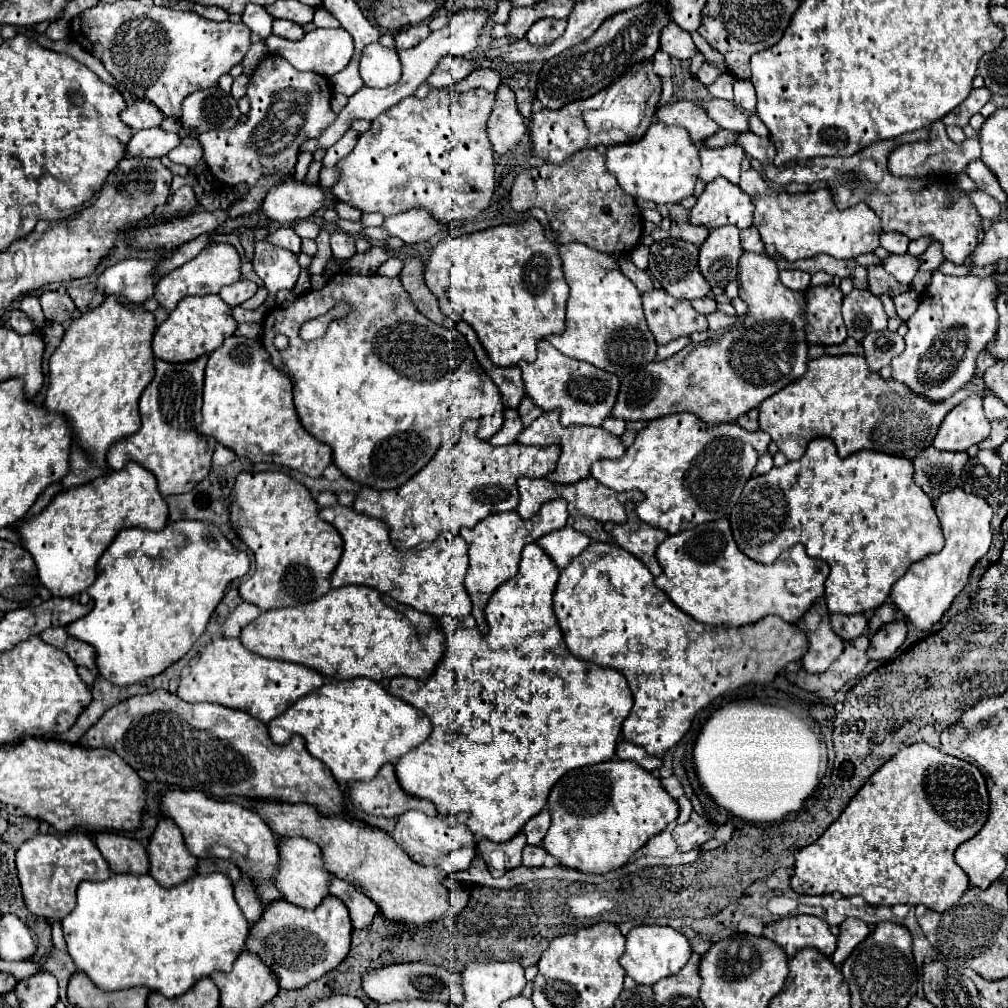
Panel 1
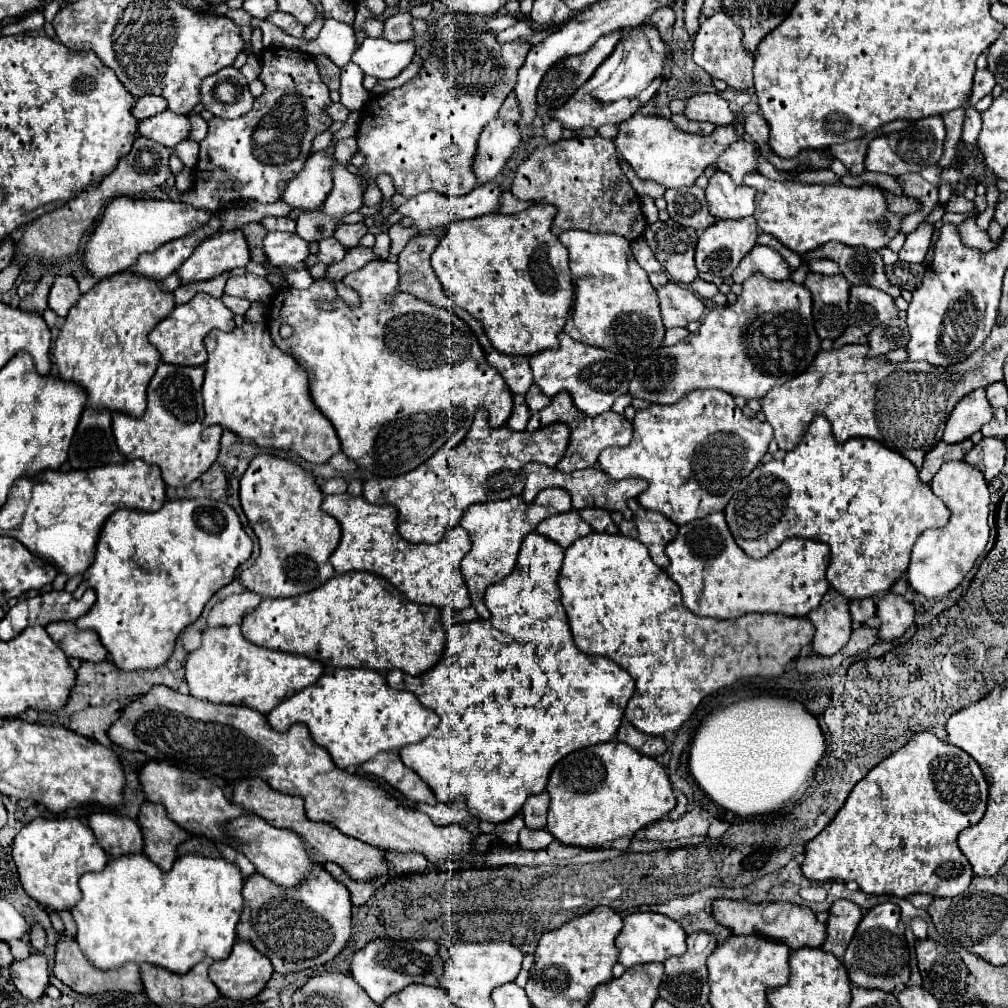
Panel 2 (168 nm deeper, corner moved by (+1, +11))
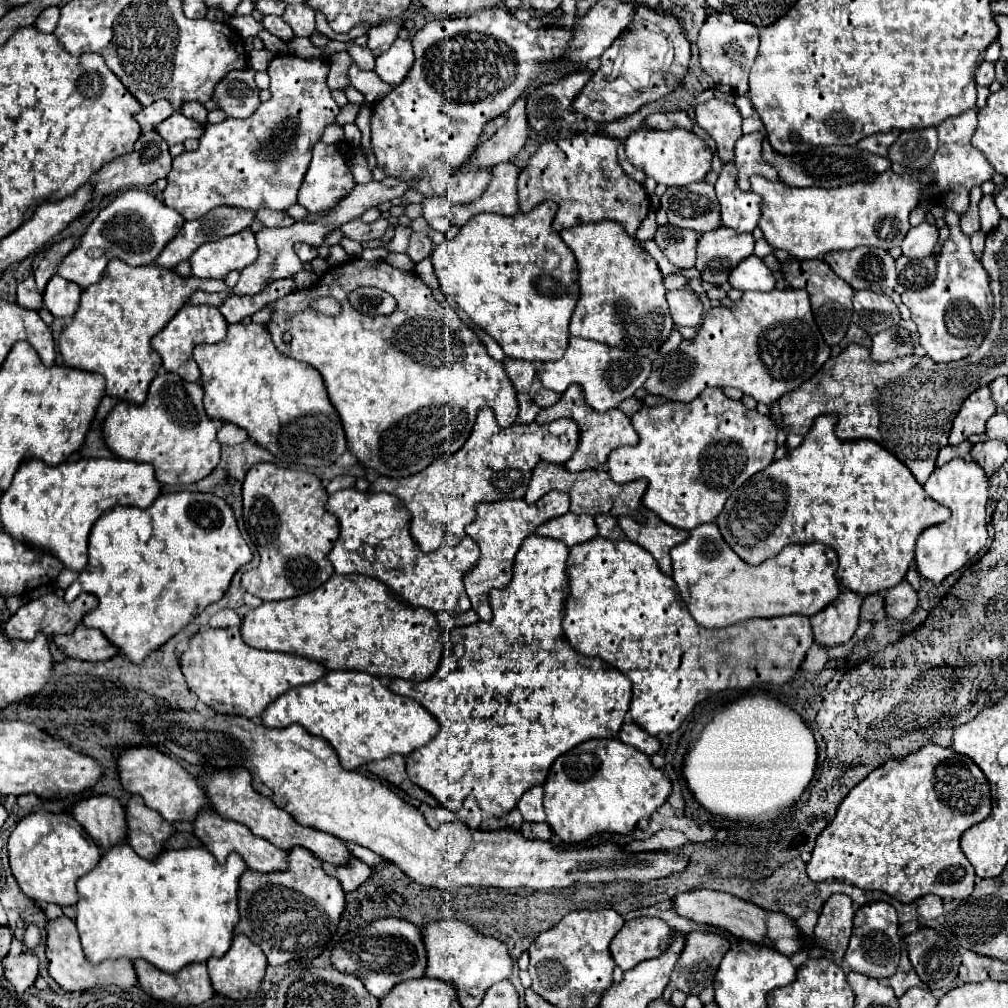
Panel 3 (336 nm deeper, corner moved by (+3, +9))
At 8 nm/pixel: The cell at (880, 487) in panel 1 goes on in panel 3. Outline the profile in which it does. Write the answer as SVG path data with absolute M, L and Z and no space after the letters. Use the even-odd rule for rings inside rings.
M821 415L815 419L803 443L789 451L781 461L773 461L767 469L755 473L741 489L737 489L717 517L717 527L725 543L749 565L763 563L781 553L789 543L823 543L837 551L837 581L843 589L873 595L899 585L915 557L915 541L919 533L931 525L949 519L951 511L933 501L909 469L897 461L887 449L869 439L841 441L835 435L837 417Z

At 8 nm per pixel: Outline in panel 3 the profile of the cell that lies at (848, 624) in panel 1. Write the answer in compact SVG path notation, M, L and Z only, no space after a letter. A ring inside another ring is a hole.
M869 595L863 599L861 621L881 621L885 617L885 599L883 595Z

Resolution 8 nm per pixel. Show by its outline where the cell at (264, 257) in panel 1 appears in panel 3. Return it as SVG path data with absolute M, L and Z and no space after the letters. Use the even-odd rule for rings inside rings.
M295 243L295 253L299 255L299 259L303 263L309 263L309 261L313 261L317 257L317 247L307 245L307 243Z

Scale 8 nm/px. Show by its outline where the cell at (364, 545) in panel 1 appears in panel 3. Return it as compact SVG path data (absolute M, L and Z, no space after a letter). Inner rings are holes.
M341 489L333 493L327 501L327 511L333 513L339 519L341 535L335 543L335 547L329 553L329 561L335 567L335 573L341 575L367 575L373 579L379 579L389 589L393 589L397 595L401 595L405 601L409 601L413 607L425 607L429 611L449 611L449 613L465 613L471 609L471 601L465 593L465 575L473 569L473 565L479 559L479 547L471 537L465 537L453 547L439 547L433 553L423 553L419 545L413 541L410 533L411 515L399 497L391 493L373 493L373 491L357 491Z

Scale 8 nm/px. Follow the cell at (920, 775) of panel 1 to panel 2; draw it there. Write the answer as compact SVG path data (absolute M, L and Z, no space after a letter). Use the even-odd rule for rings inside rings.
M917 733L899 751L875 765L851 791L835 819L805 845L801 871L807 879L857 881L865 893L907 897L927 893L933 897L955 897L963 893L973 871L967 857L957 847L957 835L979 823L987 807L987 781L975 759L963 749L943 743L933 733Z

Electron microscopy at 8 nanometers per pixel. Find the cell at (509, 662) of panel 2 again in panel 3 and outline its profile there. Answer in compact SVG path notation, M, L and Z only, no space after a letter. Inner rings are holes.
M529 535L529 539L523 541L521 549L517 551L515 555L515 563L513 563L513 579L509 583L509 587L505 589L499 589L499 591L491 591L489 593L489 603L491 603L491 609L493 609L493 619L491 621L479 621L473 625L457 628L450 631L449 644L453 653L449 655L449 659L445 659L441 663L441 667L433 673L433 677L429 677L427 681L407 681L407 679L393 679L389 689L393 693L399 693L399 695L405 695L405 697L411 697L413 701L417 701L419 705L423 705L431 715L437 717L439 725L441 725L441 731L439 735L429 741L425 747L413 751L409 757L407 757L407 775L409 779L419 785L421 789L425 789L427 793L431 793L435 799L439 799L439 803L457 813L465 801L465 797L473 795L475 801L479 803L479 807L493 815L493 817L501 817L503 813L509 813L515 809L517 801L521 799L521 795L533 787L533 785L543 785L553 761L563 755L565 751L569 751L571 747L587 741L587 739L597 739L597 737L617 737L621 725L623 725L623 719L625 719L625 713L629 709L629 703L631 703L631 681L621 673L617 671L615 667L607 665L605 661L597 659L597 657L585 657L585 655L579 655L571 649L571 645L567 643L565 635L563 635L563 627L561 627L561 621L565 617L565 603L567 603L567 597L569 597L569 579L567 579L567 555L569 555L569 547L561 541L553 541L553 539L545 539L545 537L539 537L539 535Z

